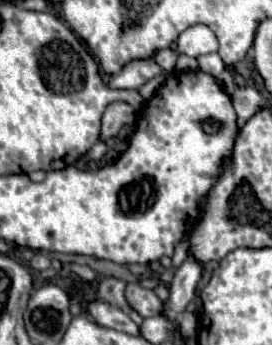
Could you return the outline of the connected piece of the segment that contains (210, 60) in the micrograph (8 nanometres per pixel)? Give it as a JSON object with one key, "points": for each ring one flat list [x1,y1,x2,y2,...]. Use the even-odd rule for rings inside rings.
{"points":[[217,52,215,54,207,54,207,56,199,56,197,62,199,62,199,68,203,72,213,74,215,78,219,78,219,74,225,70,225,64,223,64,223,60,221,60,221,56]]}

